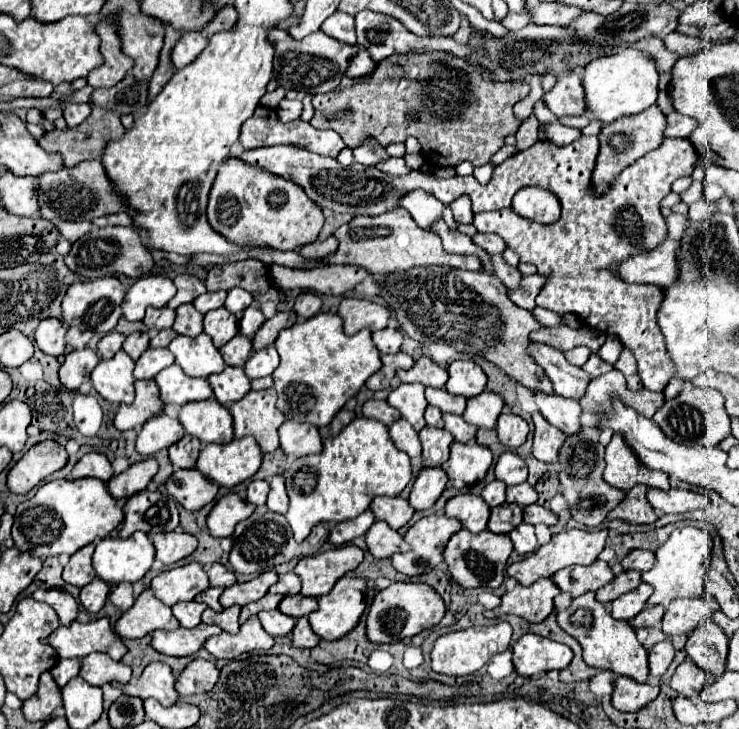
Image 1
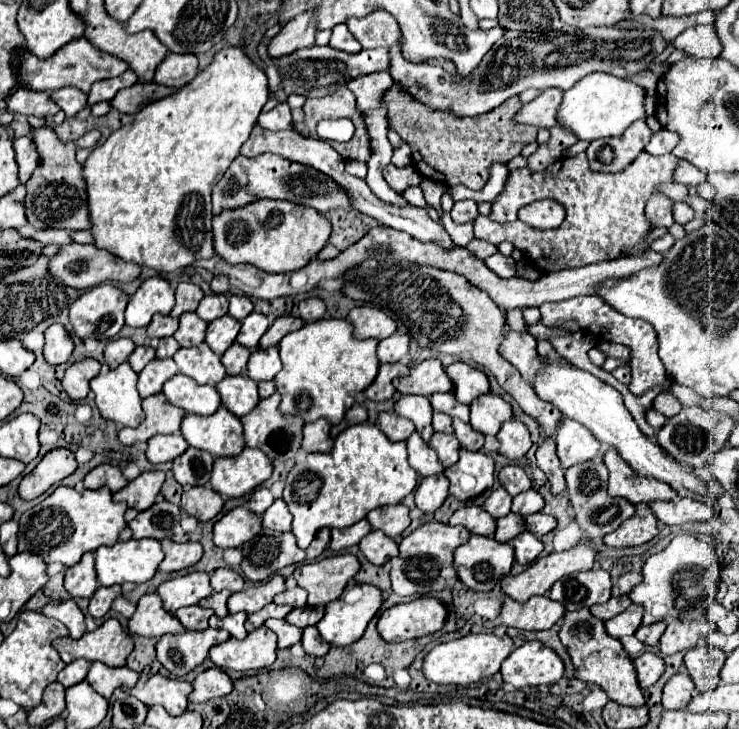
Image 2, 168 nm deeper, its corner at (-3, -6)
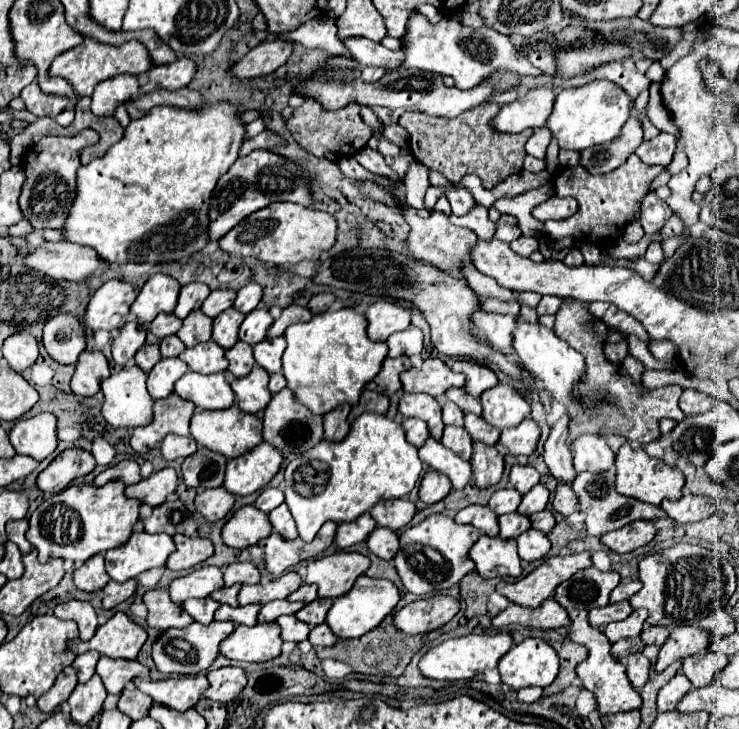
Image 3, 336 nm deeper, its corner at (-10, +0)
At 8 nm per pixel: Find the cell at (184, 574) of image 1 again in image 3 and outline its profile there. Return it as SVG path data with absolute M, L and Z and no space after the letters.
M202 566L186 576L172 580L168 594L174 602L182 604L188 598L208 598L220 586L224 586L222 570L216 566Z

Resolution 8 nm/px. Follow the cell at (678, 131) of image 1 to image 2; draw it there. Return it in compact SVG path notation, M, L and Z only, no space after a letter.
M659 130L657 134L653 134L651 142L645 146L645 152L653 154L653 156L661 156L661 154L669 154L679 142L679 136L669 132L669 130Z

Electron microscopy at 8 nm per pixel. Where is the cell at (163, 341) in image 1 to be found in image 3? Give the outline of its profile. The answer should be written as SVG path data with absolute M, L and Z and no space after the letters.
M166 336L160 340L160 352L164 358L172 358L178 356L186 346L182 344L182 340L178 336Z

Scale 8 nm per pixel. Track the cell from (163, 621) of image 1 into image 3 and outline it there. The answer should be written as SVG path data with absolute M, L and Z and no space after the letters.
M158 588L148 590L144 594L144 604L148 606L146 624L150 628L156 628L156 630L168 630L172 626L184 628L194 622L180 604L174 604L170 600L166 590L158 590Z

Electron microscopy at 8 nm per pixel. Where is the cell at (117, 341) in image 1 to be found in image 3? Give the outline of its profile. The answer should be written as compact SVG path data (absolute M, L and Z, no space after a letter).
M128 322L120 328L116 338L112 340L112 358L116 364L124 366L128 360L134 358L138 348L144 344L146 334L140 330L138 322Z

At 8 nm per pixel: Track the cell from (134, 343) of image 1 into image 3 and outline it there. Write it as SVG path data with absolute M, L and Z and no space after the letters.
M144 344L144 346L136 352L136 356L134 356L136 364L138 364L144 372L150 372L160 358L162 358L162 356L160 356L158 344Z

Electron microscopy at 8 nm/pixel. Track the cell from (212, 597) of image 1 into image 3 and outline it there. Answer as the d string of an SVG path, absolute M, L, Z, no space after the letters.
M234 584L234 586L230 586L230 588L226 588L226 586L224 586L224 588L216 590L216 592L212 592L212 594L210 594L210 598L212 598L212 600L216 600L216 602L220 602L220 604L238 606L238 600L236 600L238 590L240 590L240 584Z

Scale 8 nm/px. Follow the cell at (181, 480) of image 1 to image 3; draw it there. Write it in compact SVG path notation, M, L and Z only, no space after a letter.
M206 488L196 496L196 510L210 522L222 520L234 506L234 494L226 488Z

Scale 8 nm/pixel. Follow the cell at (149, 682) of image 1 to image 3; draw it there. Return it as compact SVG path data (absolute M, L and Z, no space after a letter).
M180 676L180 678L164 678L164 680L150 680L150 678L134 678L138 690L148 694L156 704L170 706L178 712L184 712L202 698L204 690L208 688L206 676Z

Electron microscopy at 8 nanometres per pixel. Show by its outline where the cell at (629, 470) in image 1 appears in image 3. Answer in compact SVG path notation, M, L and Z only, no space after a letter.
M622 444L620 450L616 452L616 490L624 496L636 498L640 502L648 502L658 506L664 498L668 500L678 500L682 494L682 486L684 486L684 476L678 468L670 468L664 460L658 458L650 458L640 446L632 446L632 444Z

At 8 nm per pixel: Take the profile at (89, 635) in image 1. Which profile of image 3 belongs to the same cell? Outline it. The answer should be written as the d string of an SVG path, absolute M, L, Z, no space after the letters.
M116 612L106 624L98 626L90 640L68 640L68 648L74 654L84 654L88 650L98 650L108 658L128 658L136 660L142 644L146 642L146 630L132 622L124 612Z

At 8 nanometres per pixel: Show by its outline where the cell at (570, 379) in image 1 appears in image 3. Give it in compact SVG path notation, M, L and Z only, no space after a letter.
M478 312L474 316L474 324L480 336L484 336L492 346L506 356L512 354L512 342L514 342L514 330L518 326L518 320L514 316L502 316L502 314L490 314L490 312Z

